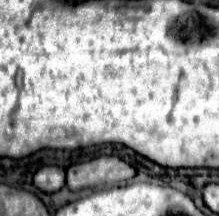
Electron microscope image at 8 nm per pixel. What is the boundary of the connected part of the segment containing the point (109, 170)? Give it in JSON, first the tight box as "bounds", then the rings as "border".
{"bounds":[66,155,136,191],"border":[[[100,155],[84,163],[74,163],[66,171],[66,185],[72,191],[94,185],[114,185],[136,175],[134,165],[116,155]]]}

